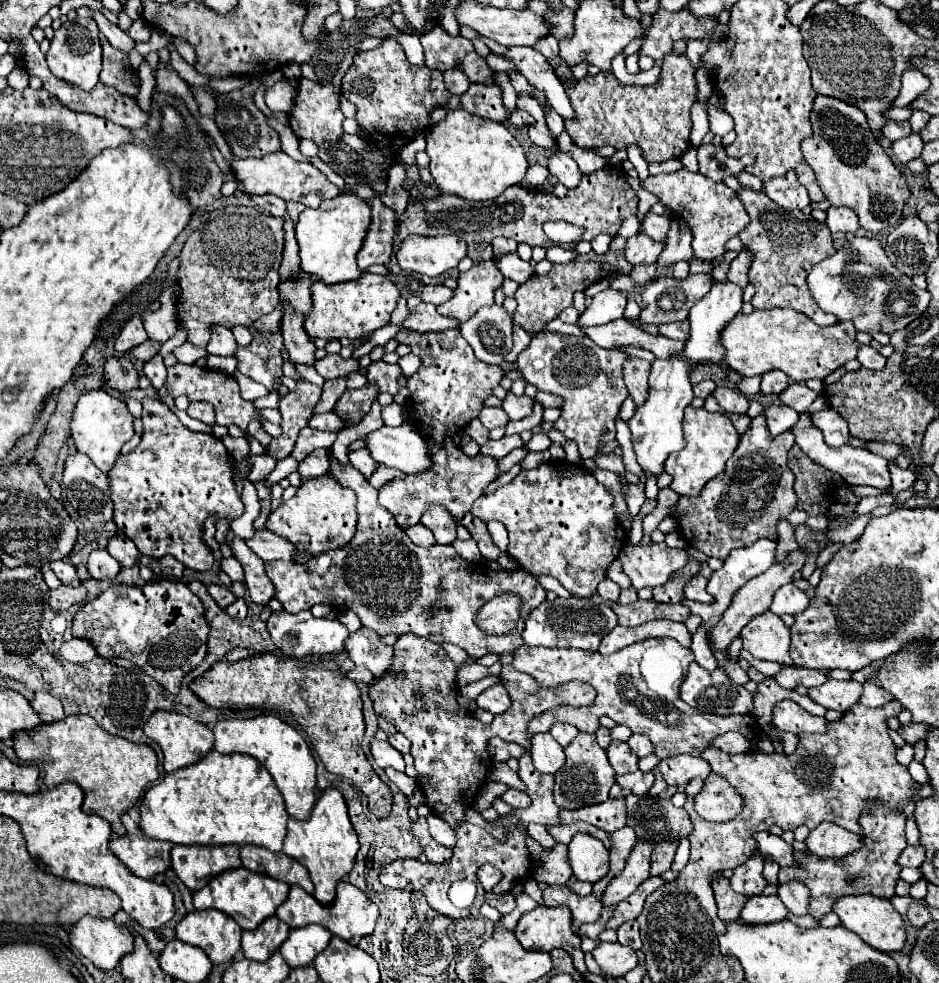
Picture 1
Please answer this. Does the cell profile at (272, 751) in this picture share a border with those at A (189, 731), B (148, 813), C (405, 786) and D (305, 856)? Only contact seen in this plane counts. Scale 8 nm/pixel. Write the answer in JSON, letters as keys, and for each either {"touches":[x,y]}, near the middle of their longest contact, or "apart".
{"A":{"touches":[213,737]},"B":{"touches":[263,768]},"C":"apart","D":{"touches":[310,810]}}

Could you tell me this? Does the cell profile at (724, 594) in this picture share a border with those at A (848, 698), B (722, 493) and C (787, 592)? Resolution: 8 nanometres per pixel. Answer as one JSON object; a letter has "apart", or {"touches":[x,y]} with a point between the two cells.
{"A":"apart","B":{"touches":[749,545]},"C":"apart"}

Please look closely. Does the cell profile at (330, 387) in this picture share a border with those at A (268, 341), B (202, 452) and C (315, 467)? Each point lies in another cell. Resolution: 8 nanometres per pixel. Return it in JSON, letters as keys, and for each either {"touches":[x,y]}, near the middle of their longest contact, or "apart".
{"A":"apart","B":"apart","C":"apart"}

